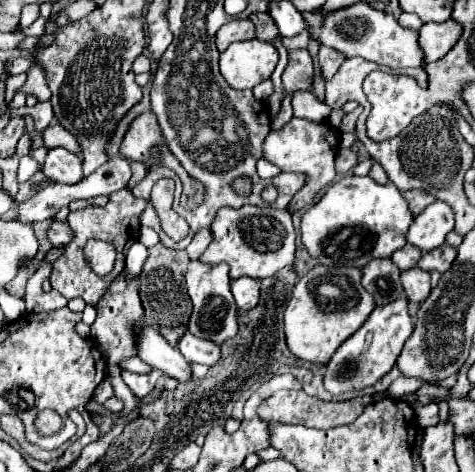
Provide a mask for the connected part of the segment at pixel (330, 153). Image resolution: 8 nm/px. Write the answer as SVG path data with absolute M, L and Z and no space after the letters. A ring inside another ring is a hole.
M291 118L283 128L271 130L263 142L263 156L277 164L283 172L303 172L305 186L293 196L289 212L311 206L321 190L325 190L335 180L335 154L337 154L339 134L327 122L309 122L301 118Z

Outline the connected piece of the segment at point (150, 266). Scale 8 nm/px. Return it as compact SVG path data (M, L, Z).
M157 244L149 250L149 258L143 264L141 276L139 276L139 296L145 308L145 324L151 328L157 328L157 332L177 346L177 340L187 332L189 316L193 310L193 304L189 300L189 294L185 292L185 268L189 264L189 256L183 250L169 250L163 244Z

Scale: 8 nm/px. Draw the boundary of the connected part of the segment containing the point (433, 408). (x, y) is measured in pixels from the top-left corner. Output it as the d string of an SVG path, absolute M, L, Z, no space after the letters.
M418 401L413 403L413 408L415 411L415 417L417 424L422 428L427 428L432 425L436 425L439 422L439 408L437 404L429 404L429 406L423 406L419 404Z

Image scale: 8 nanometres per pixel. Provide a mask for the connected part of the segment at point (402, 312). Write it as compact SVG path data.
M397 298L395 302L389 302L385 306L377 306L369 320L353 334L349 336L333 354L325 368L325 388L333 396L341 396L347 392L359 392L367 386L373 386L383 374L387 374L405 344L405 340L413 332L413 322L407 312L407 298Z

